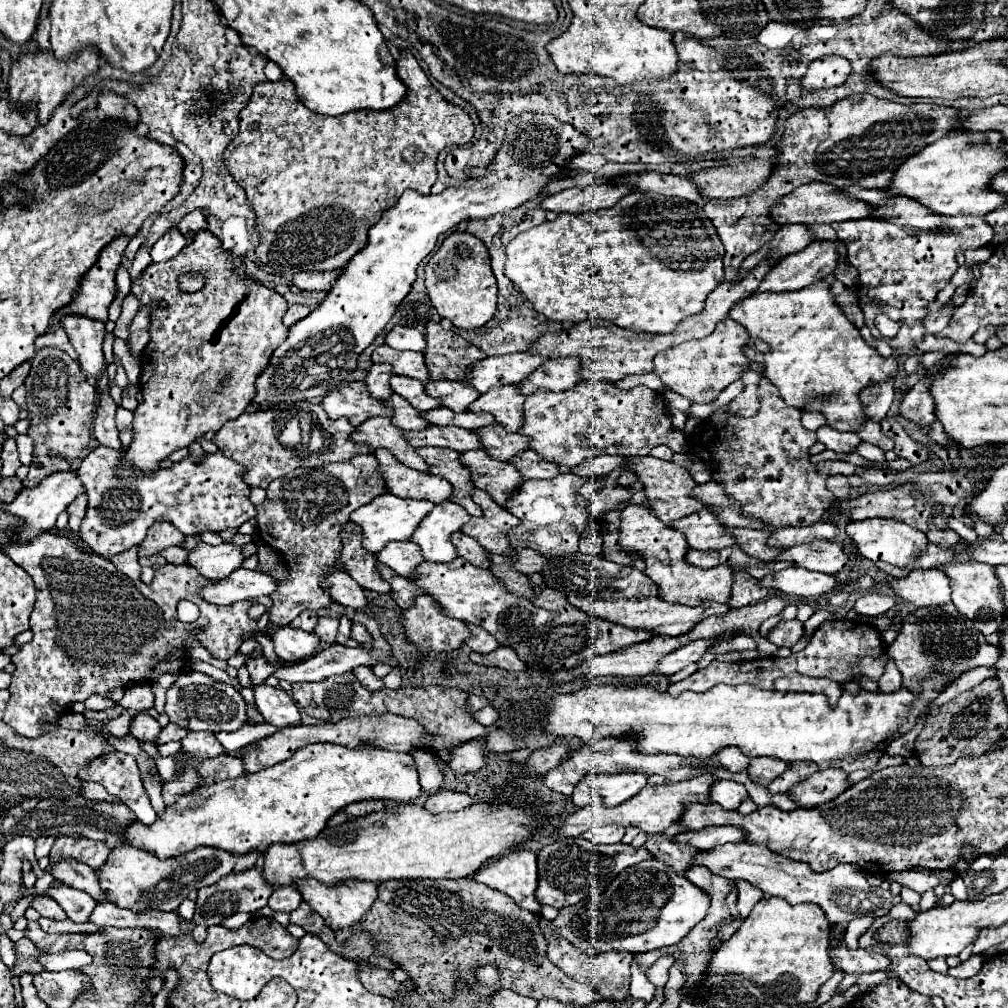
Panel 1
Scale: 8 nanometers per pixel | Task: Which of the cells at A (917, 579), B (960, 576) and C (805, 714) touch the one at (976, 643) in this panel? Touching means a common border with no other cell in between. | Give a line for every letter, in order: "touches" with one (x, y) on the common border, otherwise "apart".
A: touches (933, 605)
B: touches (967, 617)
C: touches (925, 677)

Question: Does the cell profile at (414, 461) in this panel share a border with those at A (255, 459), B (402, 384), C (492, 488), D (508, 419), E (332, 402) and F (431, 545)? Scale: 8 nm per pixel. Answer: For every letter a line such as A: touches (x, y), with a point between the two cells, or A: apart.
A: touches (358, 443)
B: apart
C: apart
D: apart
E: touches (372, 417)
F: apart

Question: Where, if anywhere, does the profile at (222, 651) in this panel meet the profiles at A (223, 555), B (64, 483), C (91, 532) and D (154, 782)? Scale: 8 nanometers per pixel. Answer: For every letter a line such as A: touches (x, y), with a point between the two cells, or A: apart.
A: touches (198, 572)
B: touches (27, 542)
C: touches (100, 555)
D: apart

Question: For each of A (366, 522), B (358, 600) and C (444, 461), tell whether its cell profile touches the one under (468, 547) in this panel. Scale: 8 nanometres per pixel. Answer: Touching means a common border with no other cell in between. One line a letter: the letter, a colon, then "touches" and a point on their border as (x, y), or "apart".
A: apart
B: apart
C: apart

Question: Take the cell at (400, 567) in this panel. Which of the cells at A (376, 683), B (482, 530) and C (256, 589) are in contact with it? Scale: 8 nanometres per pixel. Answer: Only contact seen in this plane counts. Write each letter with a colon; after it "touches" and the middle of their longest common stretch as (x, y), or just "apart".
A: apart
B: apart
C: apart

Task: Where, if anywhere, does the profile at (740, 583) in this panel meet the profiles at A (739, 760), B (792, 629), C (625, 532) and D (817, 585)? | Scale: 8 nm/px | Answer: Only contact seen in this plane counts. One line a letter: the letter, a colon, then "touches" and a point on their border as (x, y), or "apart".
A: apart
B: apart
C: touches (731, 587)
D: touches (766, 586)

